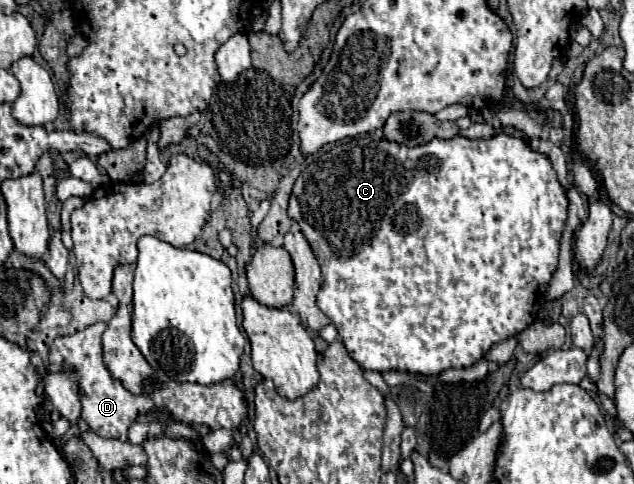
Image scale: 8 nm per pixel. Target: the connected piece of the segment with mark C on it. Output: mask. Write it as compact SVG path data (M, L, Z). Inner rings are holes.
M493 135L491 139L433 139L419 147L399 145L387 139L375 141L369 137L341 143L323 153L317 161L297 177L289 197L289 217L301 227L301 233L309 241L319 265L321 265L321 291L317 295L319 309L333 321L339 331L339 339L347 347L347 353L365 371L407 371L419 375L439 375L449 367L469 367L485 357L491 345L519 335L535 319L545 303L545 289L551 275L557 269L559 239L567 221L567 197L557 181L557 175L549 159L535 153L523 139L509 135Z

